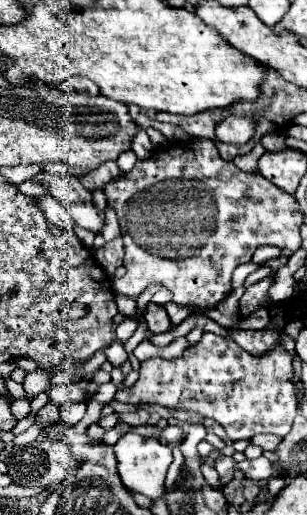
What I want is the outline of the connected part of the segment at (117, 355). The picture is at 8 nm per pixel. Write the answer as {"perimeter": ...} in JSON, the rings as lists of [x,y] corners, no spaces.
{"perimeter":[[[113,342],[109,348],[105,348],[105,356],[107,356],[107,360],[109,360],[115,368],[119,368],[119,366],[128,360],[128,354],[125,348],[123,348],[123,344],[119,344],[119,342]]]}

